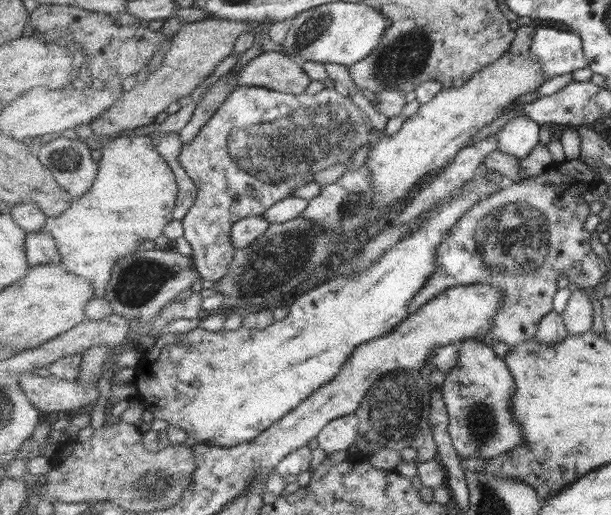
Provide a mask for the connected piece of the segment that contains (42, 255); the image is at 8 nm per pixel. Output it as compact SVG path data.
M48 228L42 232L28 234L26 247L32 267L39 264L61 263L63 260L57 239Z

